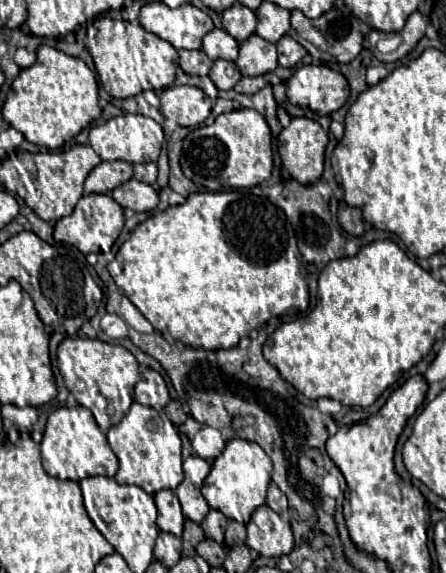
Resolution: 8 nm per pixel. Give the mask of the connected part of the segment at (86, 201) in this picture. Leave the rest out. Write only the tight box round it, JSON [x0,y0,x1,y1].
[55,195,123,253]

